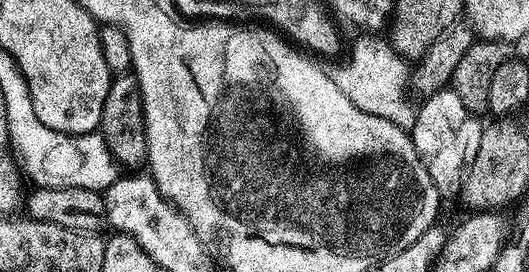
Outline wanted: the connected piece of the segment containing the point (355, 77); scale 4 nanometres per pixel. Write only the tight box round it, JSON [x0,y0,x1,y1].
[333,33,409,119]

